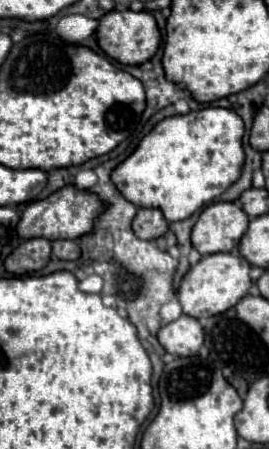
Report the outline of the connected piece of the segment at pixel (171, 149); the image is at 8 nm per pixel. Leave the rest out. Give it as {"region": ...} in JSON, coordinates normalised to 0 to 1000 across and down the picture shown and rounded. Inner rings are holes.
{"region":[[[766,238],[691,256],[617,261],[513,318],[506,336],[416,381],[416,408],[506,461],[580,461],[632,497],[699,488],[892,394],[907,367],[900,301],[900,265],[825,238]]]}

